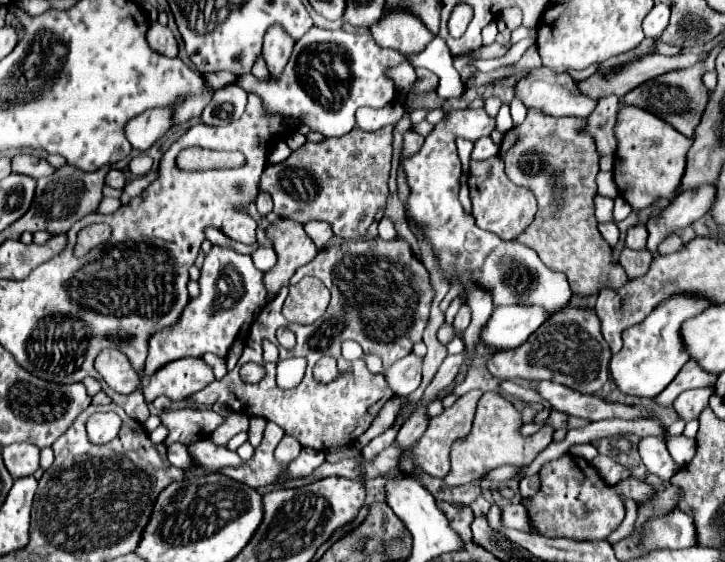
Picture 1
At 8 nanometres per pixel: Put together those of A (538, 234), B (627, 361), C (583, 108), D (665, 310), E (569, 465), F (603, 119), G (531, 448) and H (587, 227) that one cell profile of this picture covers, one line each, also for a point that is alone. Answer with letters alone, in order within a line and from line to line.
A H
B D
C
E
F
G

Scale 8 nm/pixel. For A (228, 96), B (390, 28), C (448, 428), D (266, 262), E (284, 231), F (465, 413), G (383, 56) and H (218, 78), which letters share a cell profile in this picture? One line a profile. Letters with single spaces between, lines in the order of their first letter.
A
B
C F
D
E
G
H

